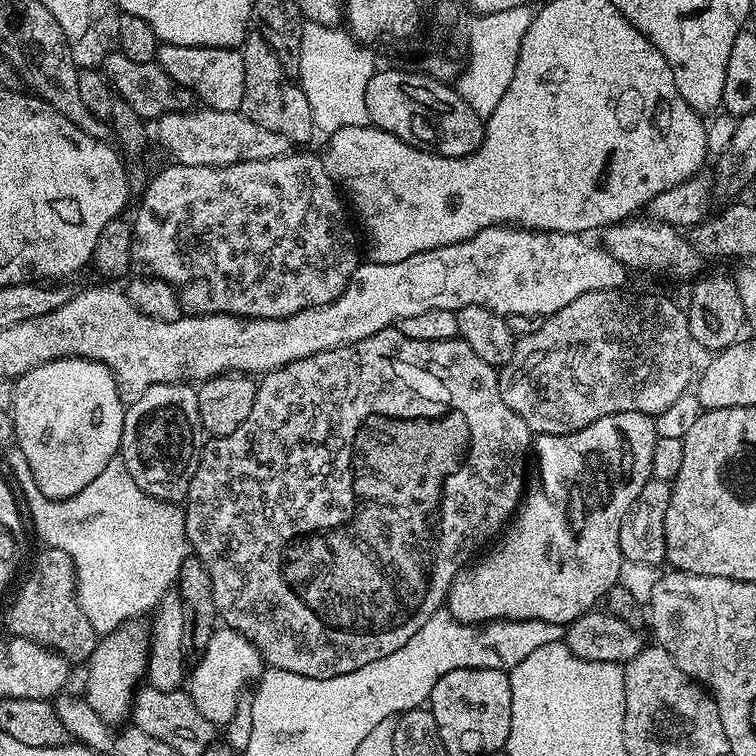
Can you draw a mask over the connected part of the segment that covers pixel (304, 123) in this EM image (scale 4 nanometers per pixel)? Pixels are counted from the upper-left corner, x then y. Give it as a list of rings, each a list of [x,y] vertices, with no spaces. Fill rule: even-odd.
[[[249,31],[239,49],[239,54],[246,66],[246,86],[242,90],[240,111],[246,118],[250,118],[250,122],[255,122],[265,130],[274,130],[274,134],[282,134],[282,138],[286,138],[289,145],[300,146],[296,144],[306,143],[316,132],[314,118],[310,114],[310,102],[306,102],[306,94],[300,88],[299,83],[285,74],[282,62],[278,62],[278,56],[274,54],[274,50],[270,50],[270,42],[266,42],[266,38],[262,38],[259,31]]]

